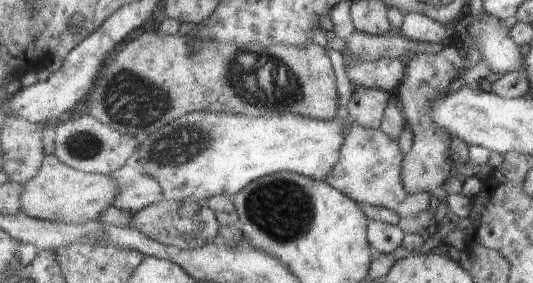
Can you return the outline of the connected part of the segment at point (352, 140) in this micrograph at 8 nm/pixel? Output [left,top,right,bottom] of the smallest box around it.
[326,125,430,218]

